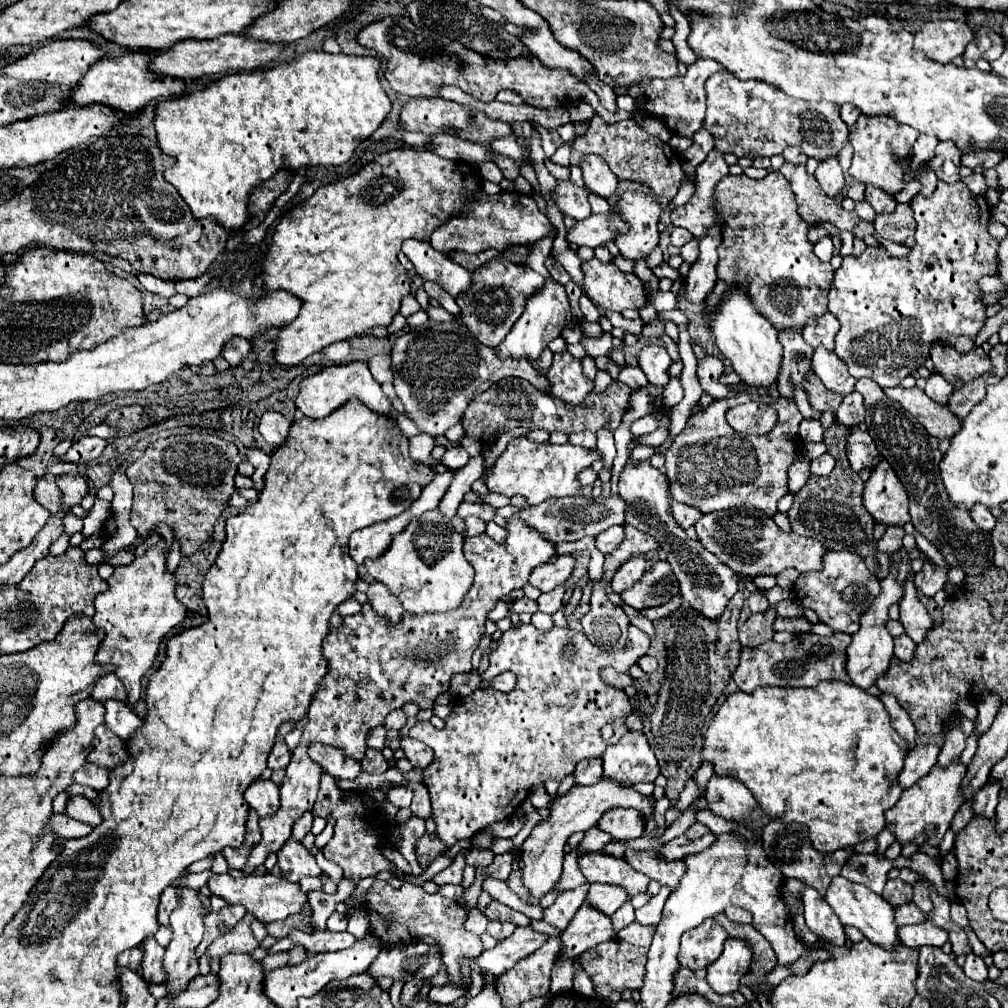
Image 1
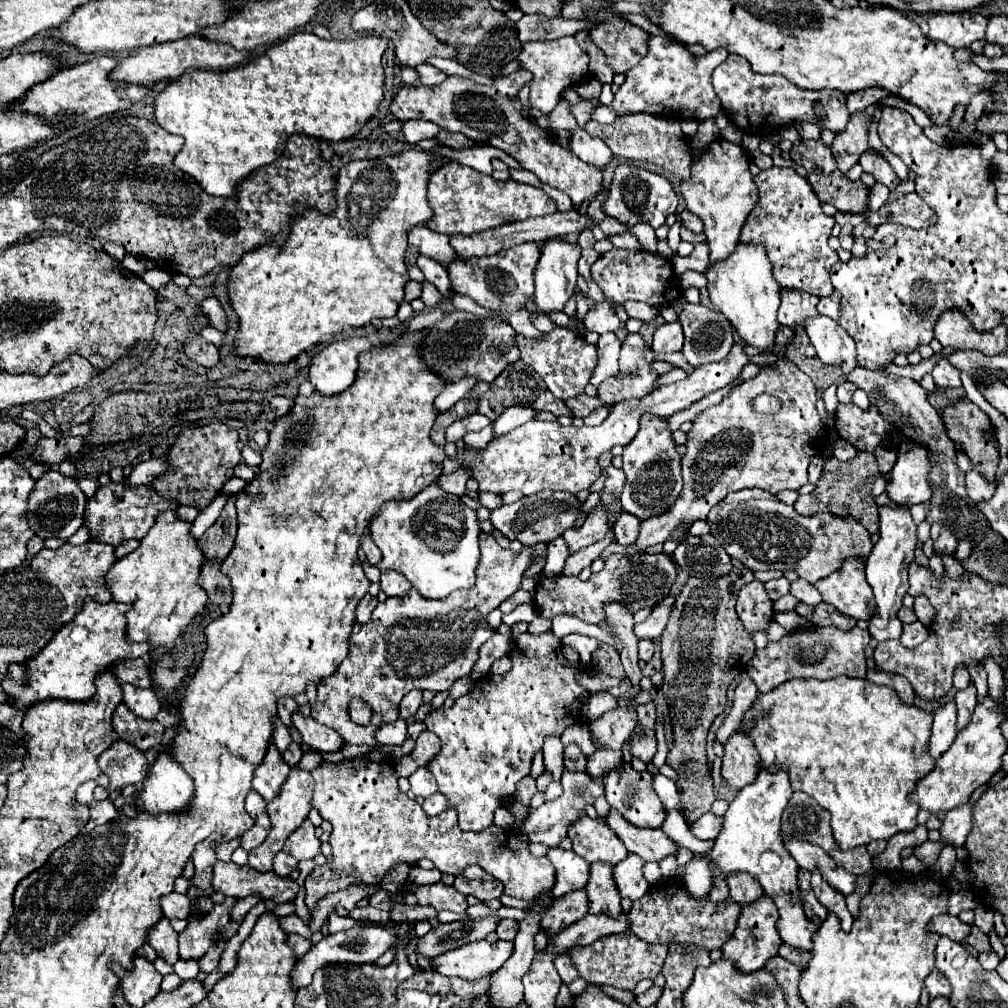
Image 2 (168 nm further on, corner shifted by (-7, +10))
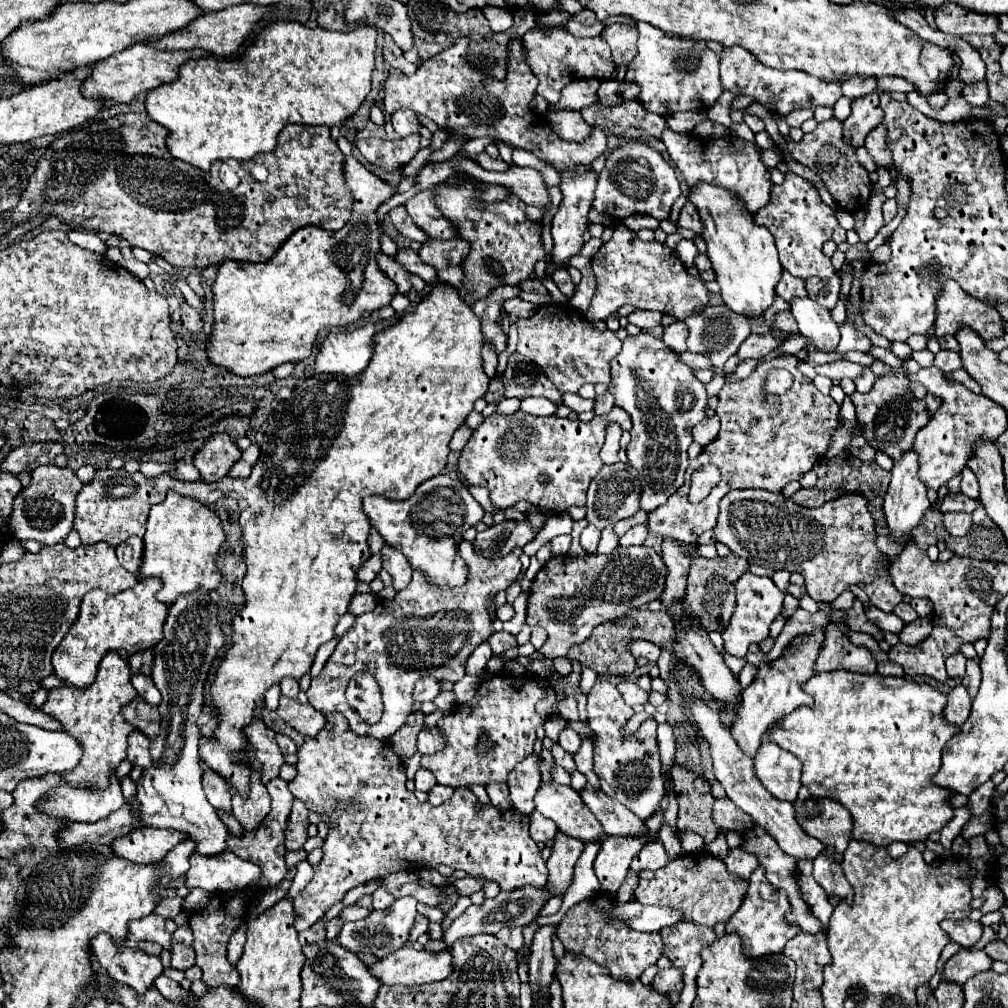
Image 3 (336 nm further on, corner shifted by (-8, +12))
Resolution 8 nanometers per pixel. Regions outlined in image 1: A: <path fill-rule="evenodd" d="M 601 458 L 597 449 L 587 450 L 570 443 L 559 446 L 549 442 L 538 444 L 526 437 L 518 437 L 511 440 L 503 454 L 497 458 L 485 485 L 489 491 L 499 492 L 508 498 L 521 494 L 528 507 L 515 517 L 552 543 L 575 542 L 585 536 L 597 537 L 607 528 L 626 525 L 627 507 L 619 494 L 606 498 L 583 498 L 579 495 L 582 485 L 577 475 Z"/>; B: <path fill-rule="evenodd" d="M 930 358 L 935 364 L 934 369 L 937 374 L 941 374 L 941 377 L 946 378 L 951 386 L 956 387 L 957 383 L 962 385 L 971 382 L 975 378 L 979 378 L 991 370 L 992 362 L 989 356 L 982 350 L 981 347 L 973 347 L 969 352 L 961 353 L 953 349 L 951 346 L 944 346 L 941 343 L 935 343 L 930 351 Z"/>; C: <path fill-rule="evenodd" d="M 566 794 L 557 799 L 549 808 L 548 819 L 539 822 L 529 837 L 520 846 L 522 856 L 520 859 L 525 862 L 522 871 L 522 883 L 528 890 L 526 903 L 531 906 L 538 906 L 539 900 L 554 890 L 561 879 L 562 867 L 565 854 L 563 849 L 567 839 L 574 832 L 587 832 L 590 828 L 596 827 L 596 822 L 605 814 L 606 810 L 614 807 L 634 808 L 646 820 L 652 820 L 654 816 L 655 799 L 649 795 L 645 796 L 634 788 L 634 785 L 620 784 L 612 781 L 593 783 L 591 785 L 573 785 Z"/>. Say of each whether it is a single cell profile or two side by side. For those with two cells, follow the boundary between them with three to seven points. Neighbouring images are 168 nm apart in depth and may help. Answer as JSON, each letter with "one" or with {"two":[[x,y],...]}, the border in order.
{"A":{"two":[[578,495],[552,496],[539,503],[528,505]]},"B":"one","C":"one"}

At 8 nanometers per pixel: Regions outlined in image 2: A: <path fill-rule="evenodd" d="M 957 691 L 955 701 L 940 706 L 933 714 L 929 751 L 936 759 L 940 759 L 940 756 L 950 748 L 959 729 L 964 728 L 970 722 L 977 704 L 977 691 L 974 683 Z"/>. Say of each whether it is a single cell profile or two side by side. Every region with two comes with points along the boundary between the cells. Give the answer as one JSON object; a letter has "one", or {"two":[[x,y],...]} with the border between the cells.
{"A":{"two":[[955,701],[956,725],[959,728]]}}

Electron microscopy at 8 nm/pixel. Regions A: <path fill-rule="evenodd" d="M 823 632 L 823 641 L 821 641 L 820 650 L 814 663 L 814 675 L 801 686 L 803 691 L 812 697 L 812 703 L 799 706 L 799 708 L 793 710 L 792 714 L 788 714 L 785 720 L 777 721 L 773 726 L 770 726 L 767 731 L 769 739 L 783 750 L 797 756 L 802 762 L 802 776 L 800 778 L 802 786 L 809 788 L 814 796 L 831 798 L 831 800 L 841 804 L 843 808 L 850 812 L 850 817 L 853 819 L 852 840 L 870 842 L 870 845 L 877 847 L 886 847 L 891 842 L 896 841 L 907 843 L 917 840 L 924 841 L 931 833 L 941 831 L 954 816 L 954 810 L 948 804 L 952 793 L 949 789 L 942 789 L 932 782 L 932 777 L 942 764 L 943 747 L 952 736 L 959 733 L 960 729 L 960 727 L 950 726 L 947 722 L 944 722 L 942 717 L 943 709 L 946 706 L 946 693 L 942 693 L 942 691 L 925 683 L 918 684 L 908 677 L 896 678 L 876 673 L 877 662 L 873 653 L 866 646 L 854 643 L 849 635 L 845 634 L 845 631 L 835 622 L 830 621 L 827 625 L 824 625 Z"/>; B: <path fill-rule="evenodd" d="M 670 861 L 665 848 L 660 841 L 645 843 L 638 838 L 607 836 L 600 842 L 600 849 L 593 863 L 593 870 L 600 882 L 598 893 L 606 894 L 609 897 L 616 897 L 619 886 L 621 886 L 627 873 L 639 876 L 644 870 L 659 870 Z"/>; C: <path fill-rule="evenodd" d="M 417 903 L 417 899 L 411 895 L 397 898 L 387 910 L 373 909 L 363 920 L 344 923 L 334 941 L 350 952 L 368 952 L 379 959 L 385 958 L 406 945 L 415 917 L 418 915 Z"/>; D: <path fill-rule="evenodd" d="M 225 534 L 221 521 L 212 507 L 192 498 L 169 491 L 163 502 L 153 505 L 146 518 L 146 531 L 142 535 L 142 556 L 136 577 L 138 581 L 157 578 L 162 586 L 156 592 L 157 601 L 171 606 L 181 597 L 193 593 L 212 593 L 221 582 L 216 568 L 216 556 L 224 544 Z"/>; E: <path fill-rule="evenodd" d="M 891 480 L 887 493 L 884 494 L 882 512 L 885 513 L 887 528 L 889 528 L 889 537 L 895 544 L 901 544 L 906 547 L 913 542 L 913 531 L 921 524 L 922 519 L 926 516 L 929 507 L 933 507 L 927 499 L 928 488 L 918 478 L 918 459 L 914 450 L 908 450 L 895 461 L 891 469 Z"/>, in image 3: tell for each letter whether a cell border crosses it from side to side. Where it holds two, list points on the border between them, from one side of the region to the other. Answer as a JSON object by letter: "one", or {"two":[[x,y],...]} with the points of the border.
{"A":{"two":[[875,673],[836,669],[814,674]]},"B":{"two":[[645,843],[631,858],[627,868],[628,871]]},"C":"one","D":"one","E":"one"}

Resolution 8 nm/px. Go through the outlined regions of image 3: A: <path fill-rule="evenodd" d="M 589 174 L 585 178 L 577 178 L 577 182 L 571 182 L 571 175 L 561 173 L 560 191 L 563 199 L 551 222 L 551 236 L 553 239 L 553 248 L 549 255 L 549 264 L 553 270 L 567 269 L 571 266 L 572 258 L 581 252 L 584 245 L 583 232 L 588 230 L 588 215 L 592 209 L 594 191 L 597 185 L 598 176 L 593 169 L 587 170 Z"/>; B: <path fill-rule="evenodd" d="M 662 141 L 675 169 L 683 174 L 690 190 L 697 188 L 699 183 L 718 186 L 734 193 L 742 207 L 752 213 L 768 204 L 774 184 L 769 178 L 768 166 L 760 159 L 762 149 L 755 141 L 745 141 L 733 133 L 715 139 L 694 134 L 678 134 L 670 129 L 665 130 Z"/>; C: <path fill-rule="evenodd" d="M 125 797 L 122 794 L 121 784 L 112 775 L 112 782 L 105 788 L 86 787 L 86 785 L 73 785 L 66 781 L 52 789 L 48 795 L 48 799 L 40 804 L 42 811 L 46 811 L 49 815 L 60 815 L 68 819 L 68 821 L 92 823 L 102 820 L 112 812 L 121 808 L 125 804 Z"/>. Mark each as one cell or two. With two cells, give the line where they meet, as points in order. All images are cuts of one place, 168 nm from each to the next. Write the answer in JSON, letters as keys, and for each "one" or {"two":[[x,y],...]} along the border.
{"A":"one","B":"one","C":"one"}

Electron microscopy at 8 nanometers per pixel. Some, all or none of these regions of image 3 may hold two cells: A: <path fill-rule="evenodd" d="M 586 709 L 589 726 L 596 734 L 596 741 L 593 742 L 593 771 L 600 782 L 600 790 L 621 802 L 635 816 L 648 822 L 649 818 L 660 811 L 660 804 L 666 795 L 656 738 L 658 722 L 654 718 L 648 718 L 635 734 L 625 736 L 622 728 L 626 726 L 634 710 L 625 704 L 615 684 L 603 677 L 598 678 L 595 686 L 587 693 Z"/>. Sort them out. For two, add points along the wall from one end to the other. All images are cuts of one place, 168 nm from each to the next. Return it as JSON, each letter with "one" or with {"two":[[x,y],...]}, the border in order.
{"A":"one"}

